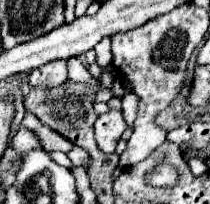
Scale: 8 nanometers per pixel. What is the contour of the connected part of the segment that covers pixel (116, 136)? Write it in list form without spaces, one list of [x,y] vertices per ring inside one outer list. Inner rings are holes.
[[[110,109],[108,113],[100,115],[94,123],[94,135],[96,143],[104,153],[114,153],[116,143],[120,141],[120,135],[126,131],[126,121],[122,117],[122,111]]]

